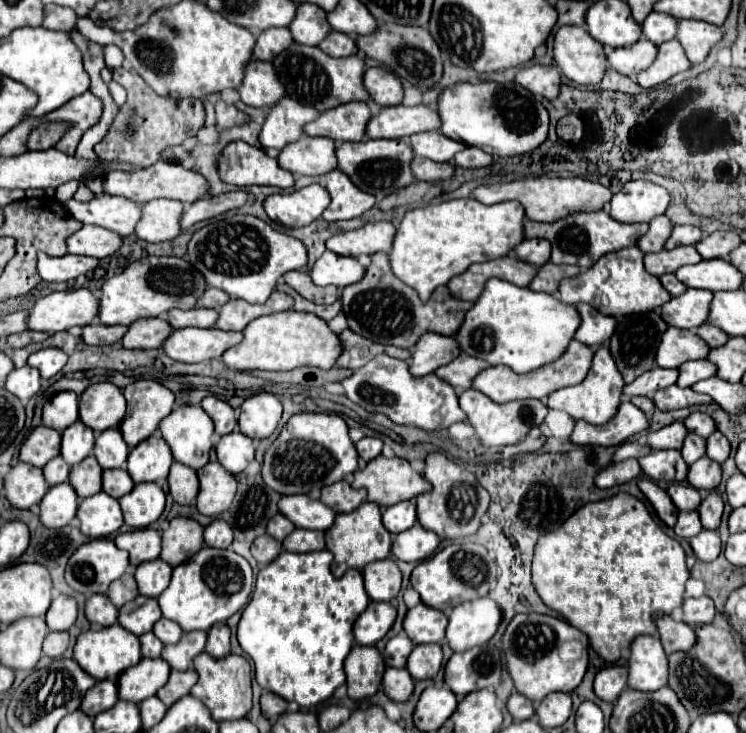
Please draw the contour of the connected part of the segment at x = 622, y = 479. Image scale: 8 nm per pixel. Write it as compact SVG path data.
M630 459L630 461L608 465L604 471L598 473L598 477L594 481L596 481L596 485L600 489L606 489L606 487L628 483L628 481L636 479L640 473L642 473L642 469L640 469L638 461L636 459Z

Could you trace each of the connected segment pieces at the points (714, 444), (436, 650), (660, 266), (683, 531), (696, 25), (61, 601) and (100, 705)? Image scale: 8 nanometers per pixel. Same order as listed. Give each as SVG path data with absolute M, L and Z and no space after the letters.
M720 431L712 433L712 437L708 437L708 453L706 455L712 461L720 463L720 465L728 459L728 455L730 455L730 443L728 443L728 439Z
M416 645L408 657L412 679L432 679L442 667L440 645Z
M678 247L672 251L660 251L660 253L646 253L644 255L644 267L648 273L660 277L664 273L676 273L682 265L688 263L700 263L702 257L694 247Z
M680 513L678 515L678 521L676 521L676 527L674 527L674 533L682 539L690 539L694 535L698 535L702 531L702 525L700 525L700 517L698 513Z
M680 21L678 41L686 49L686 55L692 63L702 63L710 49L722 39L724 31L706 21Z
M58 595L56 599L52 599L52 605L46 613L46 623L50 631L66 631L74 625L76 615L78 615L76 601L72 597Z
M96 681L94 689L90 689L86 693L86 697L82 699L82 707L80 709L88 717L96 717L98 713L110 709L116 701L118 701L116 683L114 681Z

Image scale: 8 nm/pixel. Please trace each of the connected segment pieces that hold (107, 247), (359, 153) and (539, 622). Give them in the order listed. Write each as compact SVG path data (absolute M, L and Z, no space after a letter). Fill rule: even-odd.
M84 225L68 239L68 253L90 255L90 257L110 257L122 247L122 235L102 229L98 225Z
M366 139L358 143L342 143L336 151L336 157L338 169L344 171L358 189L372 195L390 195L416 181L410 167L414 151L406 139Z
M518 613L506 627L502 635L502 651L506 655L506 667L508 673L514 681L514 687L518 693L528 697L530 701L538 703L542 697L554 691L570 693L574 691L588 667L588 657L584 655L582 659L574 663L564 663L558 655L558 645L564 641L580 641L586 643L586 635L578 631L576 627L568 625L560 617L552 615L540 615L540 613Z

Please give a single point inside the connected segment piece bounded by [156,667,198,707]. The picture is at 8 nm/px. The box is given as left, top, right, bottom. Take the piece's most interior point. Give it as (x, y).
(180, 682)

